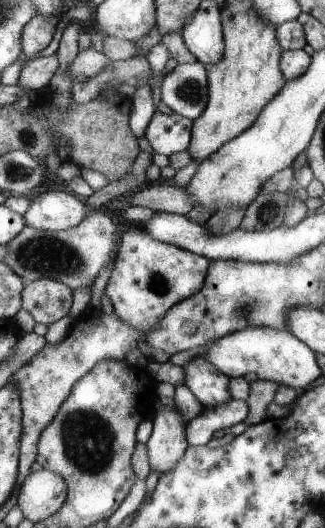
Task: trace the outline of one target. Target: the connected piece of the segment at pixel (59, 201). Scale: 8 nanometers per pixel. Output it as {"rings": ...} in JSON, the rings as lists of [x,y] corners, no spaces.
{"rings":[[[51,190],[33,199],[25,218],[28,226],[38,230],[65,231],[79,226],[87,218],[90,213],[88,207],[75,194]]]}

